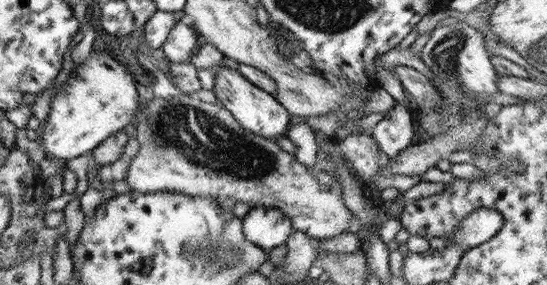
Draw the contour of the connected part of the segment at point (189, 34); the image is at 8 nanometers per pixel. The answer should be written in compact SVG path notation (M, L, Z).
M180 20L170 26L159 51L167 62L189 62L202 43L195 29L189 29Z

